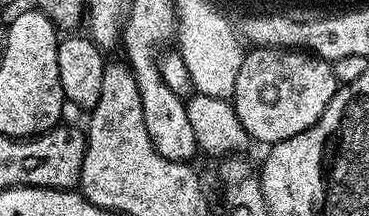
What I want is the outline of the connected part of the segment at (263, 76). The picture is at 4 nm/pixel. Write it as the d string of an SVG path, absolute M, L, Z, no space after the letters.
M254 47L244 53L231 103L248 137L272 146L312 127L338 87L327 59L306 51Z

